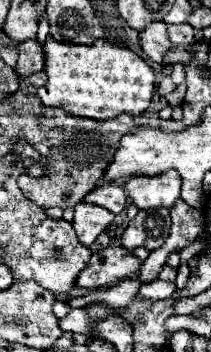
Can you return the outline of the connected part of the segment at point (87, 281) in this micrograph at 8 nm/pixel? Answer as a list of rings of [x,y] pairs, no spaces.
[[[106,247],[92,255],[88,267],[76,279],[76,287],[98,289],[116,285],[120,279],[138,273],[140,265],[142,261],[132,257],[130,251],[124,251],[124,247]]]

